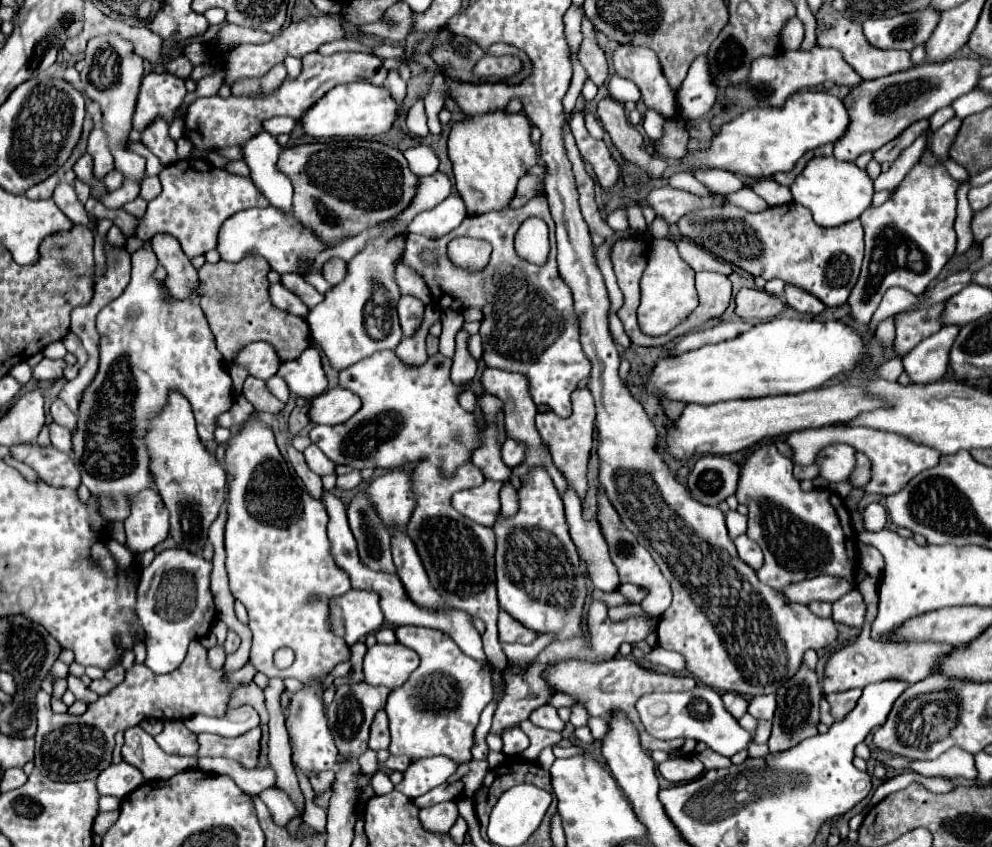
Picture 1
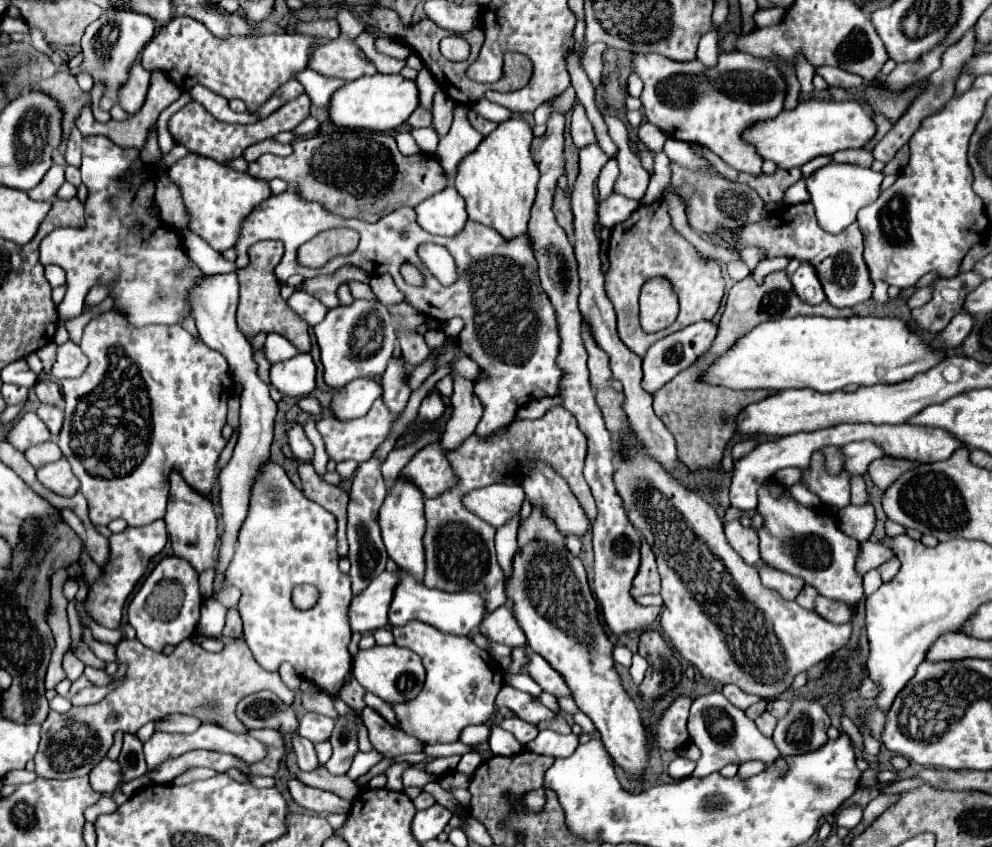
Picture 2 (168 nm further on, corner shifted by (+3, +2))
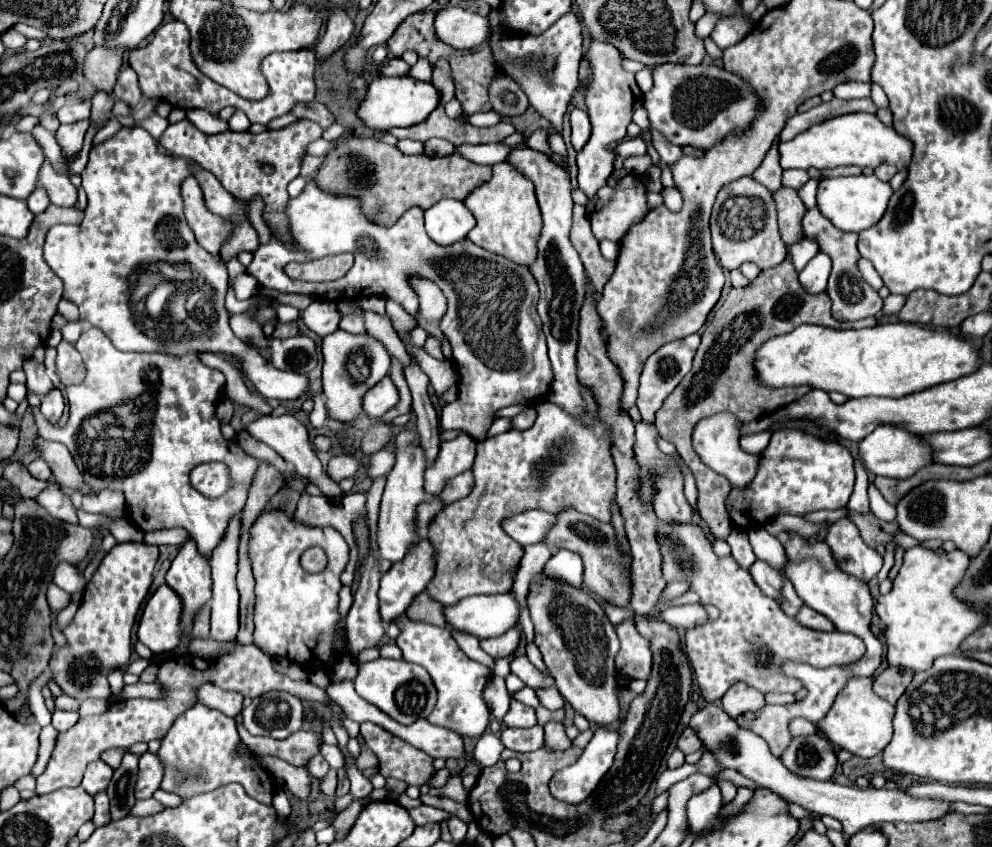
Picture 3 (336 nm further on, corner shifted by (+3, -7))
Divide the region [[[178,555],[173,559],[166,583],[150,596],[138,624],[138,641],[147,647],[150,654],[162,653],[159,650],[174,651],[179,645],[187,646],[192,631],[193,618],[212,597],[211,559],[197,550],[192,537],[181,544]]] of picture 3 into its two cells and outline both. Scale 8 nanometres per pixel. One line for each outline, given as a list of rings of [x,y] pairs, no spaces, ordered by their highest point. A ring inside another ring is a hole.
[[[187,537],[181,544],[178,555],[173,559],[168,573],[165,576],[166,584],[171,590],[178,593],[179,599],[183,602],[182,625],[185,630],[185,636],[182,638],[181,645],[187,646],[192,631],[193,618],[201,611],[205,604],[209,603],[212,597],[212,577],[211,577],[211,559],[197,550],[198,545],[192,537]]]
[[[162,584],[158,590],[150,596],[142,612],[142,618],[138,624],[138,641],[147,647],[150,654],[162,653],[159,650],[167,650],[166,653],[174,651],[181,645],[185,630],[182,625],[183,602],[175,590],[171,590],[167,584]]]

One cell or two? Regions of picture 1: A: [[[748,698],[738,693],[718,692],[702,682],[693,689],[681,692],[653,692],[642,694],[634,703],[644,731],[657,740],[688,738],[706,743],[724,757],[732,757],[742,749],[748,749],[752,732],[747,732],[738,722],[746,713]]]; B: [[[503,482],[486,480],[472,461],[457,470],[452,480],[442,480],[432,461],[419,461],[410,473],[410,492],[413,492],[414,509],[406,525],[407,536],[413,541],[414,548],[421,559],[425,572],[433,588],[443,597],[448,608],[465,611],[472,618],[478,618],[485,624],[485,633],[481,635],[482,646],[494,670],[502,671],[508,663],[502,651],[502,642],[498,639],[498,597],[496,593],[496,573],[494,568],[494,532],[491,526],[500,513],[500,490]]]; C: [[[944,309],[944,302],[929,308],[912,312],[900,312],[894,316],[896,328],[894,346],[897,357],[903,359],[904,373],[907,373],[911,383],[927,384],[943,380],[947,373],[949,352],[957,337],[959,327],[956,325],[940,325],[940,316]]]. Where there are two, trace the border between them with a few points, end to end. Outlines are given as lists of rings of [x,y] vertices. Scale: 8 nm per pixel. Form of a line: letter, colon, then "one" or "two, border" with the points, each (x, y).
A: two, border (721, 693), (719, 696), (724, 708), (737, 720)
B: two, border (485, 479), (477, 486), (457, 490), (451, 496), (450, 504), (471, 520), (490, 527)
C: two, border (942, 328), (921, 340), (902, 358)

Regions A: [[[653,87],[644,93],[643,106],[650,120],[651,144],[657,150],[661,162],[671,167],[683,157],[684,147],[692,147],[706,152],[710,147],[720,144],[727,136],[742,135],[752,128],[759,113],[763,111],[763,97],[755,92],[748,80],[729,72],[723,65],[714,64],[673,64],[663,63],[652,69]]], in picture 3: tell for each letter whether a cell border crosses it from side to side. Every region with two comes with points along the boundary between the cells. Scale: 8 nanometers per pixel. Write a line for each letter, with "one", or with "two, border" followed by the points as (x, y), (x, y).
A: two, border (650, 130), (653, 128), (659, 131), (682, 149)

